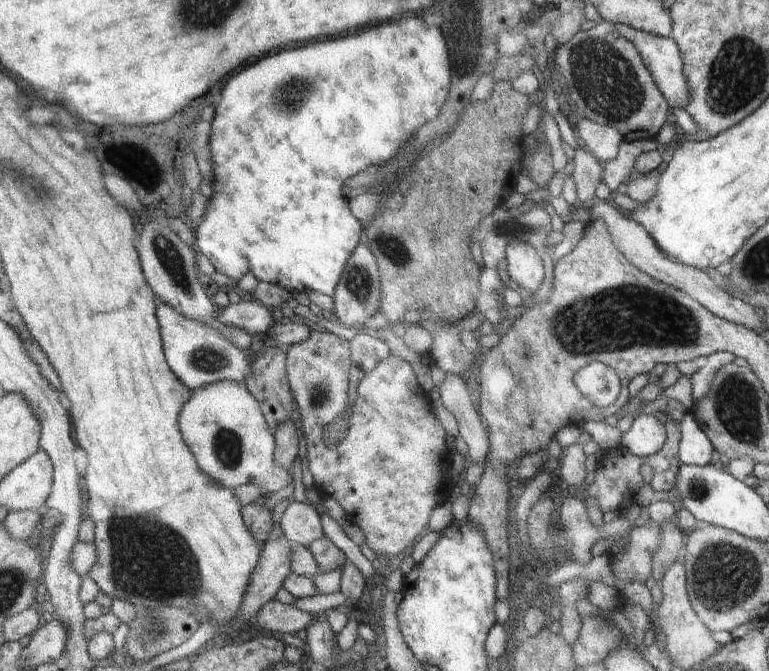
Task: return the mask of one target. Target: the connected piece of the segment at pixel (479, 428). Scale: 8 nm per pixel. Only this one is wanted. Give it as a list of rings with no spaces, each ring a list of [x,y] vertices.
[[[448,373],[444,382],[440,384],[439,394],[442,404],[456,417],[459,435],[468,446],[467,455],[470,456],[470,460],[485,468],[491,447],[486,424],[481,413],[475,410],[460,375]]]

